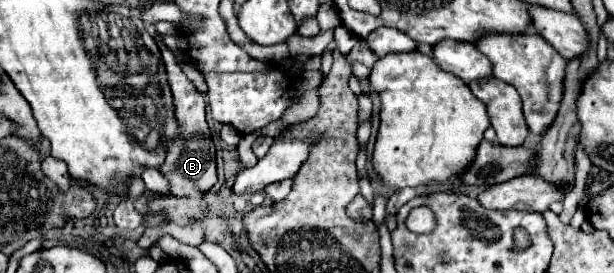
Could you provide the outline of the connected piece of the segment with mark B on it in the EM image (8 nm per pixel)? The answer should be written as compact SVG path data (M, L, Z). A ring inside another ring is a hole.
M158 43L158 45L162 49L162 59L164 59L166 73L168 73L168 83L170 83L172 97L174 97L178 137L174 137L172 145L166 145L166 161L162 163L162 169L160 169L160 173L170 183L170 191L162 199L152 199L148 203L148 207L152 211L166 209L170 213L170 221L174 221L176 225L188 225L188 221L196 221L196 219L206 217L206 211L204 211L206 203L202 201L202 197L218 181L216 149L214 149L210 129L206 123L206 113L204 113L206 99L204 99L204 95L198 93L196 87L188 81L188 77L180 69L180 65L174 61L174 53L168 47L164 47L162 43Z

